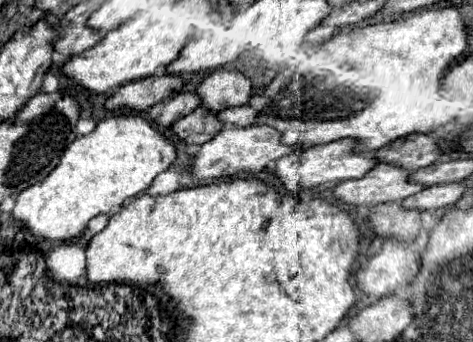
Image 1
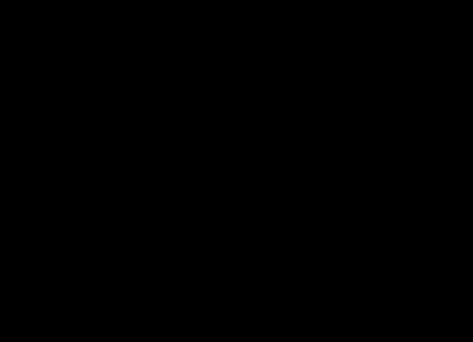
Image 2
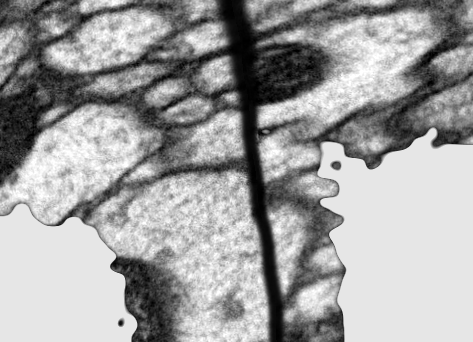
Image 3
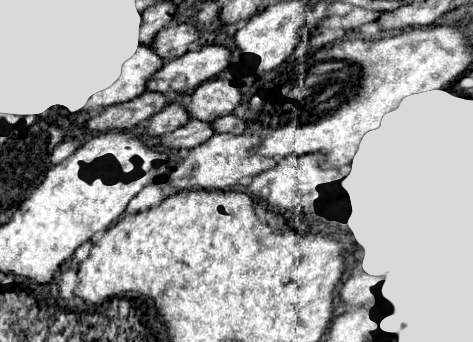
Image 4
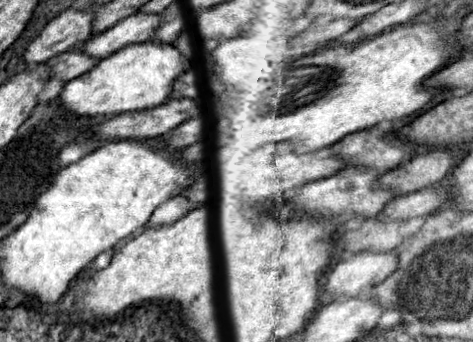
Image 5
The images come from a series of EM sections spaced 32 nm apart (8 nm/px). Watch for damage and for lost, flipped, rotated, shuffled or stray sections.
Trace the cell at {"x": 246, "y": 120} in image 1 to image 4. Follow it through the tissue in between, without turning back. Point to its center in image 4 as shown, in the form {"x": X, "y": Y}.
{"x": 231, "y": 124}

